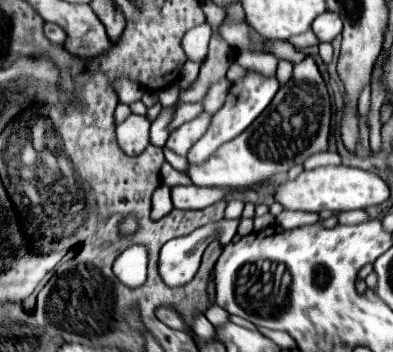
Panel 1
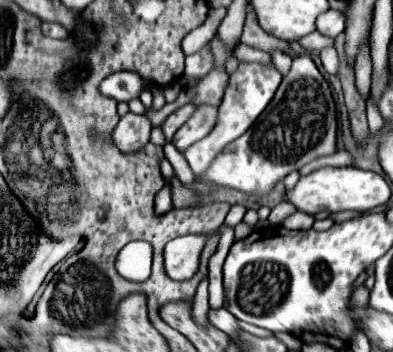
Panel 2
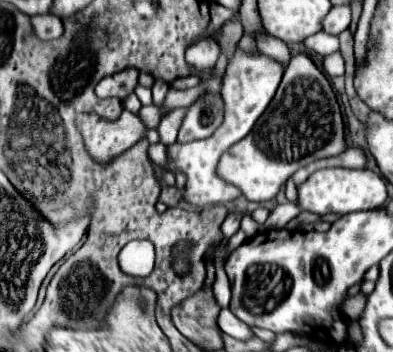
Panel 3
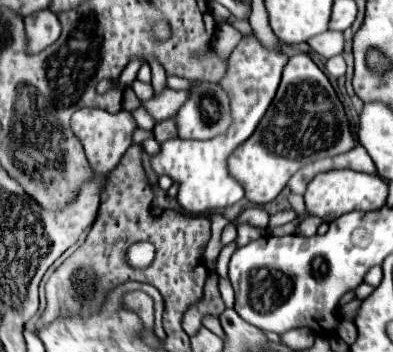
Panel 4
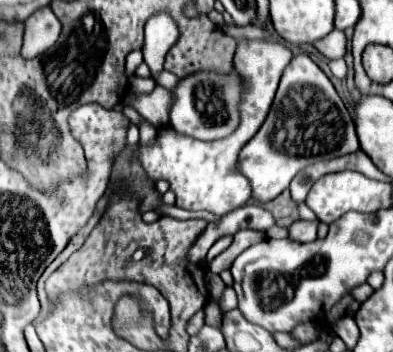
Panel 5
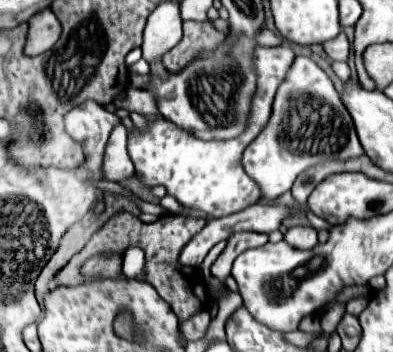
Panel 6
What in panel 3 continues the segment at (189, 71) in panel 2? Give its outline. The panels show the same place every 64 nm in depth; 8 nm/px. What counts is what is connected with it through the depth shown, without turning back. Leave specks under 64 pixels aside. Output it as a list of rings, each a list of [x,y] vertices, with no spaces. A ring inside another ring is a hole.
[[[206,38],[192,48],[188,48],[188,64],[196,64],[196,68],[210,68],[216,64],[216,58],[220,54],[220,48],[216,40]]]

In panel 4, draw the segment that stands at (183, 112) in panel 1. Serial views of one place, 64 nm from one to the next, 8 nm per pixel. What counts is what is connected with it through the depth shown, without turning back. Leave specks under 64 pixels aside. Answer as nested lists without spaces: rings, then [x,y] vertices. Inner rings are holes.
[[[174,118],[164,120],[164,122],[160,122],[160,124],[154,126],[154,138],[156,138],[156,140],[168,140],[168,136],[176,136]]]

